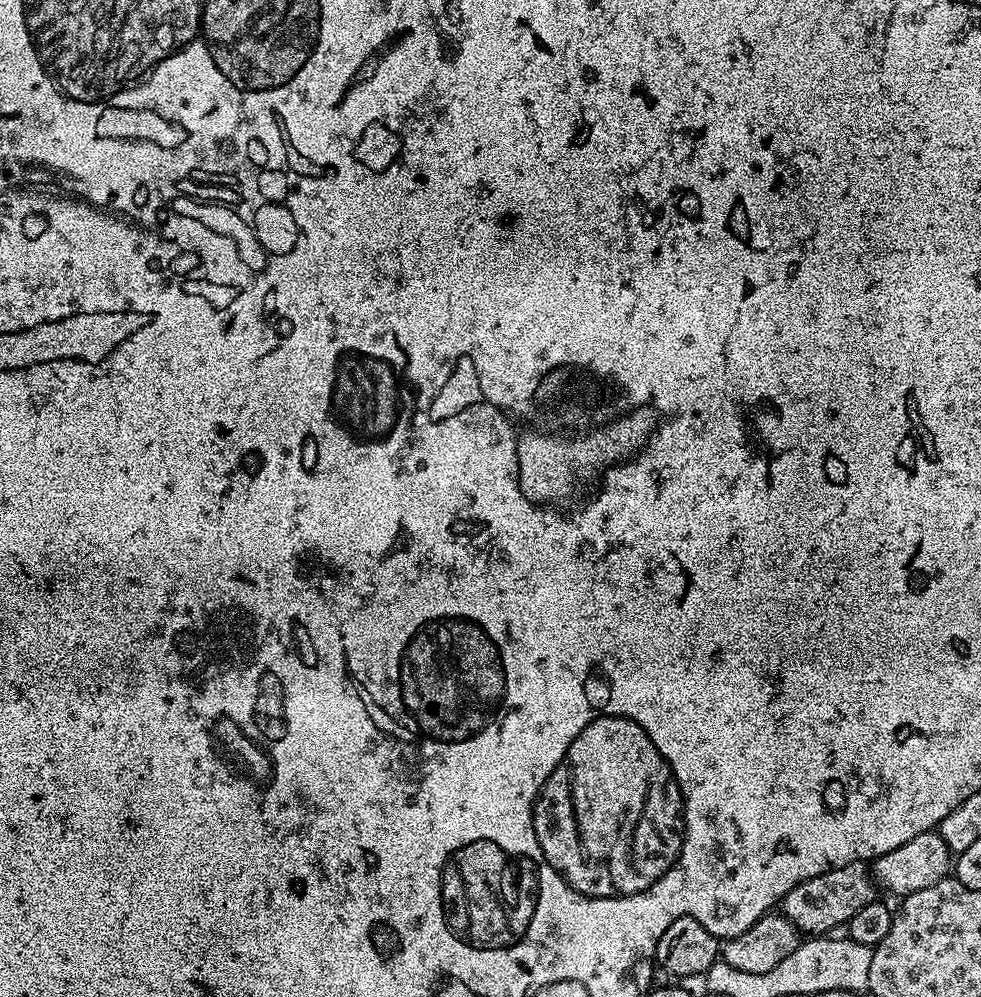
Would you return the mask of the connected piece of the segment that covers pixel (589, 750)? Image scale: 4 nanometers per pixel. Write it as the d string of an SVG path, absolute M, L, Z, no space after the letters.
M602 715L590 721L582 734L578 734L578 738L570 742L566 754L562 754L562 762L558 762L550 778L546 778L546 782L540 787L536 805L532 807L532 825L538 838L538 846L542 846L544 861L554 866L556 873L574 890L578 890L583 896L629 896L654 886L654 882L658 882L658 878L662 878L662 874L666 874L666 870L670 870L672 863L680 856L684 845L684 795L680 793L680 787L666 758L662 758L658 746L650 742L642 726L624 716Z

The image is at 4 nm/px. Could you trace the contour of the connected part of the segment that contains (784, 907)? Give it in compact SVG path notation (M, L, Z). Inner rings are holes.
M863 863L847 864L841 868L832 868L826 874L818 874L814 878L810 878L806 882L802 882L794 890L790 890L790 894L786 894L784 899L780 901L779 911L790 921L796 925L804 934L828 934L831 928L847 925L850 918L854 918L854 914L858 914L858 910L862 910L862 906L866 906L870 901L877 899L878 885L870 875Z

